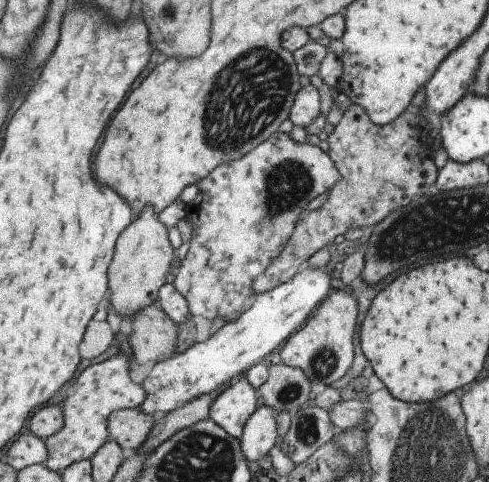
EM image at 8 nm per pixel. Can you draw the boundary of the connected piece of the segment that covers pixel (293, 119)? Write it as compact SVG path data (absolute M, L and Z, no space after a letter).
M311 84L300 87L294 95L286 126L305 127L320 113L319 95Z

